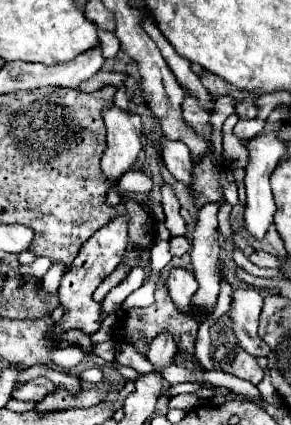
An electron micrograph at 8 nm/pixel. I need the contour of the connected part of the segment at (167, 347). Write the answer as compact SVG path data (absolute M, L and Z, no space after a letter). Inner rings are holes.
M168 332L164 334L158 334L156 338L150 340L148 344L148 360L154 364L154 366L168 366L170 360L178 354L178 346L176 342L172 340L172 336Z

